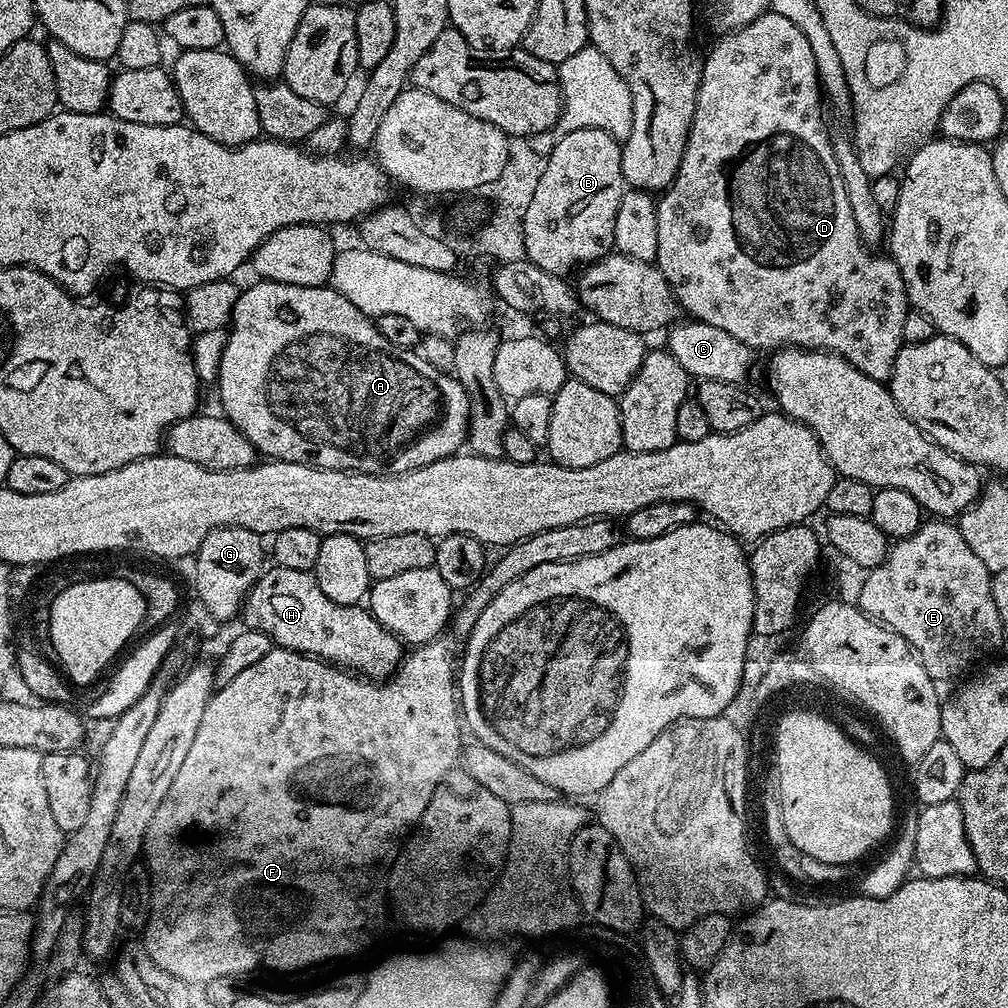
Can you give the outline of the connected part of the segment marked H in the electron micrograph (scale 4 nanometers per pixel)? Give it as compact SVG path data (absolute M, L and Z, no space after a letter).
M279 566L261 572L244 597L243 616L243 627L262 630L272 638L273 645L317 656L376 682L389 679L406 655L400 637L384 626L367 607L334 602L322 594L322 586L318 586L312 572Z

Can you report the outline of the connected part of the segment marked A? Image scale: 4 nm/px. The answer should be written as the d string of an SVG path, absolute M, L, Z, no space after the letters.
M260 280L255 283L241 291L232 311L230 327L227 329L228 341L220 352L220 373L216 376L216 384L220 387L223 415L227 416L234 426L238 426L242 434L250 438L261 457L285 460L291 464L313 464L315 468L369 472L371 476L397 476L403 472L425 468L447 456L457 455L465 447L468 434L468 399L466 390L458 383L455 375L447 371L439 372L426 357L419 356L419 351L399 348L386 342L386 338L382 338L382 334L376 329L375 319L362 314L362 310L358 310L354 302L338 294L331 286L311 288L273 280Z

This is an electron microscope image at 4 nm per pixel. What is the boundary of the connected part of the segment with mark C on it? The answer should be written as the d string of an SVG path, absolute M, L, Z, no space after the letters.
M691 318L683 322L677 322L667 329L667 351L678 358L682 370L686 370L689 377L697 381L717 380L718 382L730 382L731 384L744 384L747 376L752 372L752 363L755 362L757 353L746 342L738 342L726 330L718 330L718 326L710 326L701 320Z

